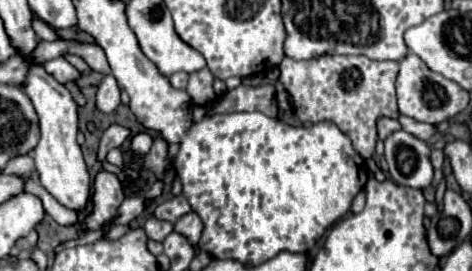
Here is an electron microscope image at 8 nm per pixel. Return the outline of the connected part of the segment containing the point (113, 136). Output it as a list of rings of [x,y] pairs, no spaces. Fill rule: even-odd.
[[[109,125],[109,127],[103,131],[103,135],[101,135],[99,153],[97,153],[99,161],[105,159],[105,155],[107,155],[109,149],[121,147],[129,137],[131,137],[131,131],[129,131],[127,127],[121,127],[121,125]]]

